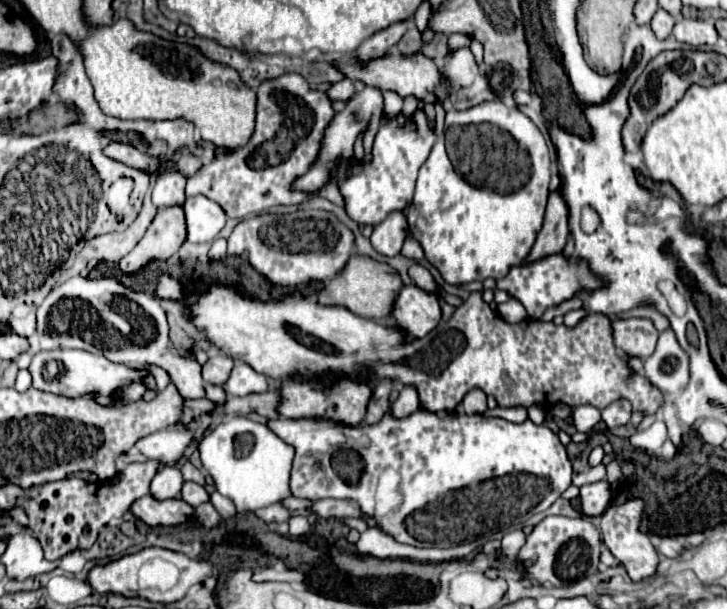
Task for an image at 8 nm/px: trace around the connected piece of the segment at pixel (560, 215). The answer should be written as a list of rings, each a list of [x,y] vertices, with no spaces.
[[[554,191],[548,197],[544,225],[542,225],[530,253],[526,255],[524,263],[534,263],[548,255],[560,253],[562,247],[566,245],[568,235],[570,235],[570,229],[568,229],[568,221],[566,221],[566,203],[562,201],[560,193]]]

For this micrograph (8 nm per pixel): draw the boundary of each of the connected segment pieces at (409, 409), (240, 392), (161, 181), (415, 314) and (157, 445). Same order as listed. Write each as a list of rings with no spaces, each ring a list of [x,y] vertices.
[[[402,387],[398,399],[394,403],[390,403],[390,415],[394,419],[408,417],[418,409],[420,409],[420,401],[418,401],[418,393],[414,387]]]
[[[238,363],[232,369],[232,375],[228,379],[228,383],[224,385],[226,393],[236,395],[236,397],[244,397],[250,393],[264,393],[270,389],[268,385],[268,377],[254,371],[248,363]]]
[[[174,169],[170,173],[162,173],[152,189],[154,207],[164,209],[172,205],[184,205],[184,187],[186,179],[180,173],[174,173]]]
[[[406,285],[394,303],[392,315],[396,325],[406,329],[406,339],[414,341],[428,335],[438,325],[442,317],[440,299],[436,293],[428,293],[418,285]]]
[[[196,417],[190,419],[188,423],[176,421],[174,425],[140,439],[136,447],[140,449],[142,455],[158,461],[160,465],[178,467],[180,459],[184,457],[184,451],[194,439],[194,427],[196,427]]]

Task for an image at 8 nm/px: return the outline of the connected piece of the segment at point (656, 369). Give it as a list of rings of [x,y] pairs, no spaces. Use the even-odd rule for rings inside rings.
[[[666,329],[660,333],[656,351],[644,361],[644,375],[666,395],[674,395],[686,389],[690,381],[688,363],[688,353],[680,347],[674,331]]]

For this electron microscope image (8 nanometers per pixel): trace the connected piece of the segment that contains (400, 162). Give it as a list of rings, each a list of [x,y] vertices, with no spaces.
[[[424,111],[414,113],[416,131],[404,131],[404,117],[388,121],[382,119],[380,129],[372,147],[372,163],[362,169],[362,173],[342,181],[340,193],[346,199],[348,215],[360,225],[378,225],[382,223],[394,209],[406,209],[410,197],[414,197],[414,185],[418,177],[418,169],[424,165],[436,137],[432,127],[428,127]]]

